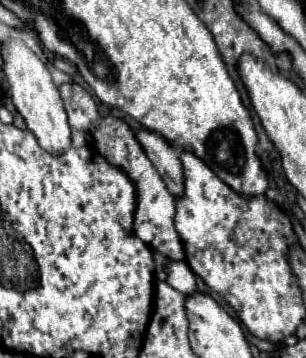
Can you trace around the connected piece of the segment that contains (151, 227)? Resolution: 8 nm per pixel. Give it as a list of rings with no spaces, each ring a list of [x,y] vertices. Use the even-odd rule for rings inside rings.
[[[106,117],[106,119],[98,121],[98,125],[92,133],[92,139],[96,143],[98,153],[110,165],[114,165],[116,169],[122,169],[136,187],[136,209],[134,209],[134,233],[136,233],[136,237],[142,243],[146,243],[150,249],[154,249],[156,253],[162,253],[174,261],[184,261],[184,245],[180,241],[180,235],[174,229],[176,207],[172,203],[172,193],[168,191],[160,173],[156,173],[156,167],[148,161],[146,153],[142,151],[142,147],[134,139],[134,131],[122,119]]]

